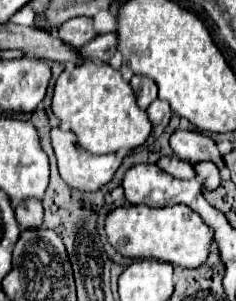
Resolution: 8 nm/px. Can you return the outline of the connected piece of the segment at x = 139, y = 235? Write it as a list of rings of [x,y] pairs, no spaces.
[[[148,205],[116,207],[108,211],[104,221],[104,231],[108,243],[124,257],[158,259],[188,269],[200,267],[206,261],[212,243],[212,229],[204,227],[200,215],[188,209],[186,205],[172,205],[160,209]]]

